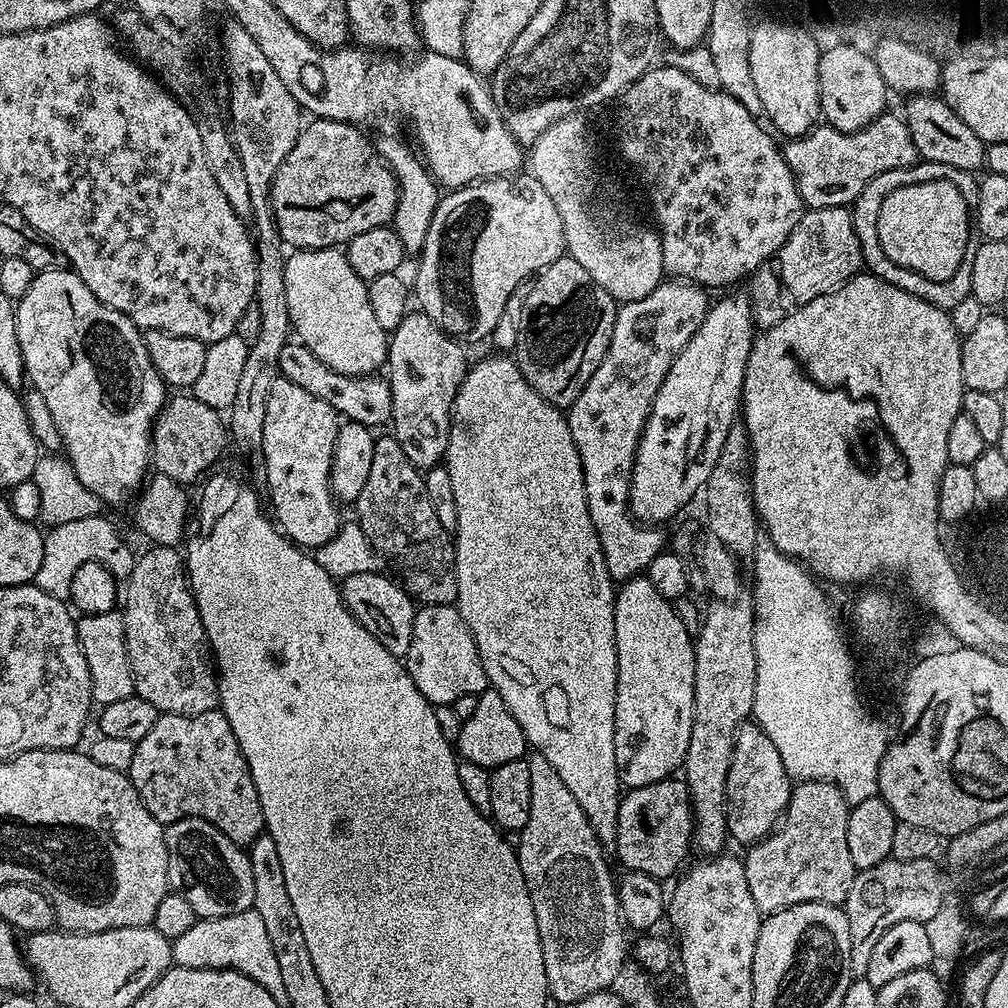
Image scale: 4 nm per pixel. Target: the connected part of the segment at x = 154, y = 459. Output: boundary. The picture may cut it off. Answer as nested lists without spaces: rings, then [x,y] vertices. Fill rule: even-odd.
[[[176,394],[167,401],[160,413],[156,415],[156,421],[152,424],[152,451],[150,453],[150,464],[159,475],[170,478],[174,483],[181,486],[189,486],[196,479],[209,471],[208,467],[224,452],[224,440],[226,444],[226,424],[221,413],[215,408],[206,406],[206,402],[198,402],[191,394]]]

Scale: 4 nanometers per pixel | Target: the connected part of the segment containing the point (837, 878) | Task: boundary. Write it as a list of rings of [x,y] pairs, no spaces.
[[[805,780],[793,787],[792,796],[788,799],[788,808],[784,811],[780,823],[764,839],[751,845],[745,851],[748,853],[743,853],[742,856],[746,886],[750,886],[754,906],[758,906],[761,914],[771,914],[806,902],[843,905],[858,871],[850,858],[850,846],[846,843],[849,811],[848,800],[833,781]]]

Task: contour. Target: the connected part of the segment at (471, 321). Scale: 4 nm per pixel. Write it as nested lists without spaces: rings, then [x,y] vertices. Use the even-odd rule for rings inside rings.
[[[513,174],[510,176],[493,176],[490,180],[478,180],[475,184],[467,184],[464,188],[453,188],[447,194],[441,195],[440,203],[434,210],[434,218],[430,222],[430,230],[426,234],[426,242],[418,253],[420,261],[416,264],[416,288],[414,284],[414,300],[418,303],[419,311],[423,312],[445,332],[446,335],[455,338],[457,341],[484,340],[487,341],[492,335],[494,326],[498,326],[498,318],[502,314],[510,294],[529,278],[535,277],[546,266],[550,266],[559,256],[565,255],[564,231],[562,230],[562,218],[558,218],[558,206],[542,190],[542,182],[538,182],[531,174]]]

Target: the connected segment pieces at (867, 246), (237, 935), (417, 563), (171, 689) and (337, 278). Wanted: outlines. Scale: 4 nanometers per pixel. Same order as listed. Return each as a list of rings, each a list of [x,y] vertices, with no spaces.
[[[920,160],[908,168],[899,168],[890,170],[886,174],[878,174],[865,188],[859,192],[856,199],[850,205],[852,221],[854,222],[854,234],[858,234],[858,242],[862,246],[862,258],[864,259],[863,267],[871,275],[876,276],[879,280],[890,282],[890,286],[898,286],[898,290],[906,290],[911,296],[922,298],[939,308],[950,310],[972,294],[970,286],[972,267],[974,267],[974,254],[978,254],[978,243],[972,242],[962,257],[962,262],[958,265],[958,270],[950,275],[946,281],[930,281],[924,278],[922,274],[912,273],[910,269],[904,269],[900,265],[888,260],[883,253],[882,245],[878,238],[878,212],[882,207],[882,202],[891,191],[898,190],[907,184],[930,182],[934,179],[946,179],[958,188],[962,198],[969,202],[974,202],[978,198],[980,189],[980,180],[975,175],[966,170],[958,170],[958,166],[946,166],[942,162],[930,162],[929,160]]]
[[[254,910],[239,912],[238,914],[226,914],[222,918],[197,919],[186,934],[182,934],[177,940],[172,941],[172,962],[178,968],[229,968],[240,972],[246,978],[258,982],[262,990],[266,990],[282,1006],[287,1005],[286,985],[282,983],[282,973],[278,967],[278,958],[274,958],[274,946],[270,946],[270,934],[266,934],[266,925],[262,918]]]
[[[391,434],[376,436],[370,474],[362,485],[362,494],[358,494],[354,511],[356,511],[354,520],[360,524],[372,548],[388,564],[392,563],[391,571],[395,579],[417,605],[455,604],[456,550],[453,537],[442,526],[442,522],[438,522],[438,514],[434,514],[434,506],[430,506],[430,497],[426,494],[426,482],[421,469],[416,468],[414,462],[410,462],[410,458],[406,458],[395,436]]]
[[[159,546],[149,547],[149,552],[144,552],[135,557],[133,572],[126,579],[128,589],[122,592],[122,615],[124,618],[124,633],[126,634],[126,650],[128,651],[128,661],[132,671],[132,687],[135,695],[140,696],[150,706],[156,708],[157,713],[167,714],[170,716],[197,716],[203,712],[211,712],[219,705],[220,693],[216,690],[216,670],[213,661],[210,659],[210,649],[208,639],[202,626],[202,618],[198,614],[198,606],[195,598],[192,597],[192,587],[188,584],[188,574],[184,557],[175,547],[161,548]]]
[[[339,247],[296,250],[285,259],[284,269],[286,306],[295,339],[307,346],[315,356],[322,358],[330,370],[338,370],[338,374],[370,376],[379,373],[388,363],[390,336],[382,330],[382,326],[378,326],[370,310],[367,283],[358,278],[358,274],[354,274],[347,255]]]

